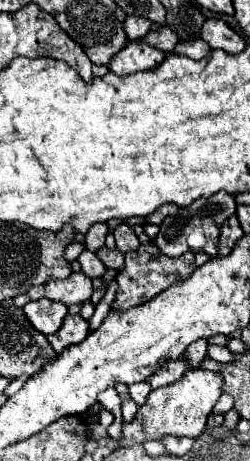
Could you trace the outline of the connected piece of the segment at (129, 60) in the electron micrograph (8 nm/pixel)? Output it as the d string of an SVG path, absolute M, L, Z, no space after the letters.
M129 42L119 54L113 56L109 70L117 76L129 76L133 72L143 72L157 68L165 60L165 54L153 46L141 42Z

